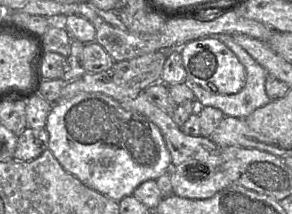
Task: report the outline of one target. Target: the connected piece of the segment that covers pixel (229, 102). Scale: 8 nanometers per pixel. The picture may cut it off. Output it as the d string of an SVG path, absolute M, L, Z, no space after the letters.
M232 34L209 35L222 41L243 64L246 70L246 84L236 94L210 93L195 82L187 82L195 94L199 107L211 106L220 109L225 116L245 119L256 109L267 105L271 99L266 93L265 82L269 75L245 49L238 45Z

